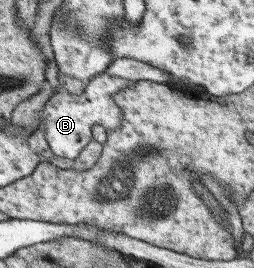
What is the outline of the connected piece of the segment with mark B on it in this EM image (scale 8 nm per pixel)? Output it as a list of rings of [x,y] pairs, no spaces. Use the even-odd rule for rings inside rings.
[[[105,71],[87,82],[86,90],[80,94],[73,94],[62,88],[55,91],[39,112],[39,122],[43,120],[45,138],[52,152],[61,158],[76,160],[82,154],[83,149],[95,139],[95,126],[103,126],[107,130],[121,128],[124,112],[113,96],[127,87],[132,87],[135,83],[135,80],[119,78]]]

